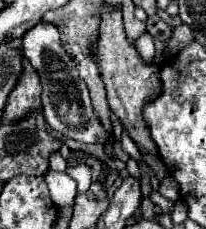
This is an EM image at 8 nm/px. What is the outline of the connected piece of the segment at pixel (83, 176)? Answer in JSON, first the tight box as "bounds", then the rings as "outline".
{"bounds":[67,162,93,192],"outline":[[[81,162],[77,164],[75,168],[69,168],[67,174],[77,180],[77,190],[79,192],[87,192],[89,186],[91,186],[91,178],[93,178],[93,168],[87,164],[87,162]]]}

